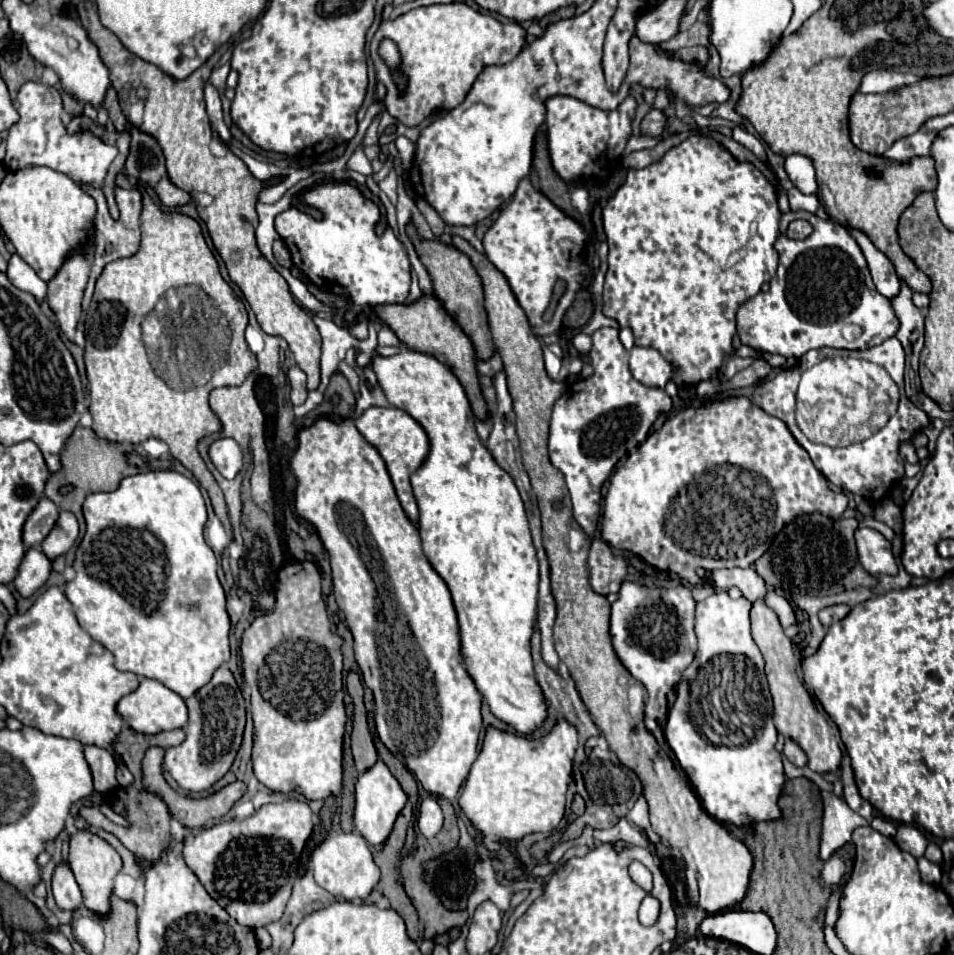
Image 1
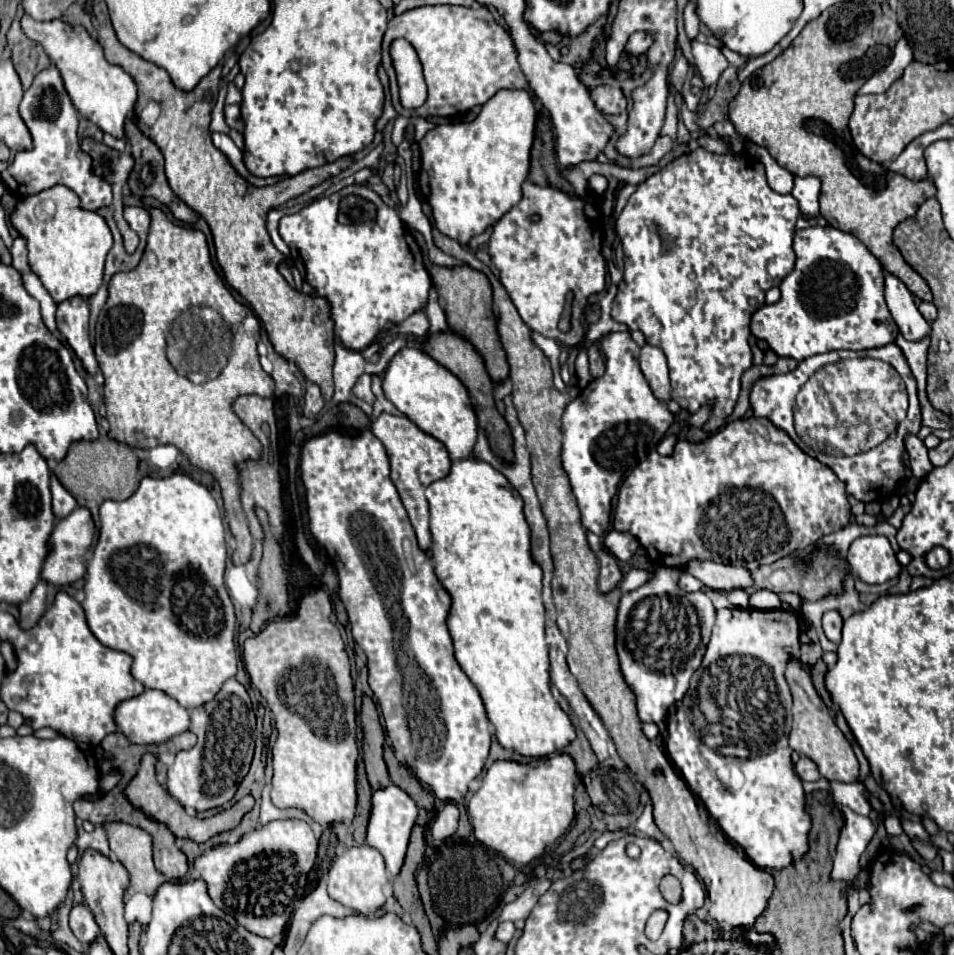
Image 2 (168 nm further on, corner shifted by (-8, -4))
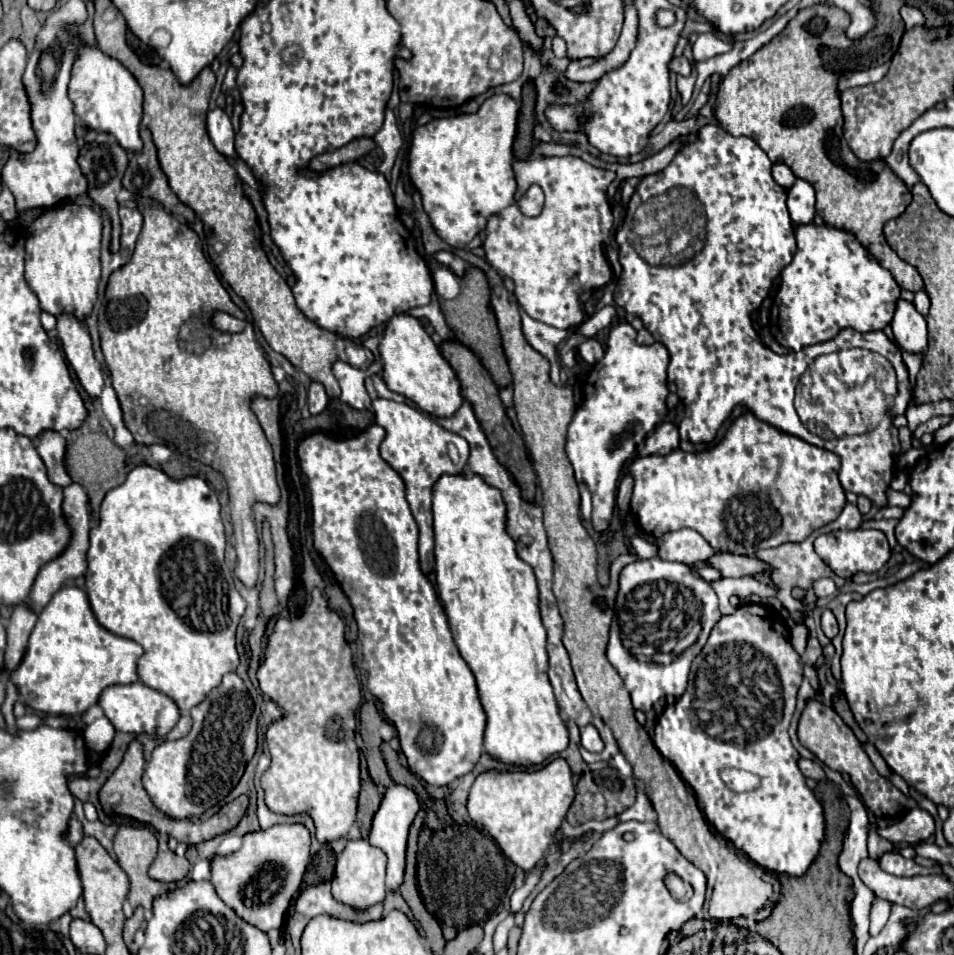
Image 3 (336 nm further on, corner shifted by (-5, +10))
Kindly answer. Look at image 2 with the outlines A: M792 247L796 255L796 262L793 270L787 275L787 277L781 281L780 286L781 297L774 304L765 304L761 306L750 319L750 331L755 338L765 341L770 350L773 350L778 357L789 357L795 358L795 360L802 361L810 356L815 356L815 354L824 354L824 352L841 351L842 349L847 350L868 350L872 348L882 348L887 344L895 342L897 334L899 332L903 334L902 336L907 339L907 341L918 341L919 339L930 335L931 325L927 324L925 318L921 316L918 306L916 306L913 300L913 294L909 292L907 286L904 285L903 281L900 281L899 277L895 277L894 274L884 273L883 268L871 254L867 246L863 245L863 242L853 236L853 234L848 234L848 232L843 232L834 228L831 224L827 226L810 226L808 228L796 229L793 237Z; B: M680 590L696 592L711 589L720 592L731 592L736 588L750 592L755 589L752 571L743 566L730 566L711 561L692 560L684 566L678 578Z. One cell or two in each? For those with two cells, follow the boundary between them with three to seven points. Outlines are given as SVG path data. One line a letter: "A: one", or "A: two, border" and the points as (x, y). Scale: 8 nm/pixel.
A: two, border (886, 273), (883, 281), (884, 302), (900, 331)
B: two, border (683, 571), (691, 573), (705, 587)

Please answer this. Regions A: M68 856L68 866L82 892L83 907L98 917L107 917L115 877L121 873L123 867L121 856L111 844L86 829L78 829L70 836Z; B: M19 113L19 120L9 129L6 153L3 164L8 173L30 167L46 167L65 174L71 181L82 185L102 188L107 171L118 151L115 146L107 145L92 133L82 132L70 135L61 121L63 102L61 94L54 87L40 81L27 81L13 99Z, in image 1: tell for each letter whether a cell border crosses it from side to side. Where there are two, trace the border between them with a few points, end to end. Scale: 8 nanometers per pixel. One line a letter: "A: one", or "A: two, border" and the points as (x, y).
A: one
B: one

